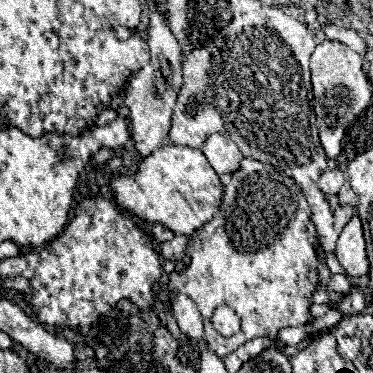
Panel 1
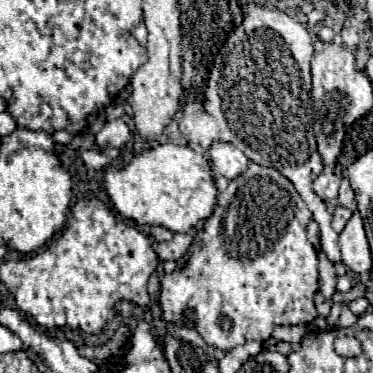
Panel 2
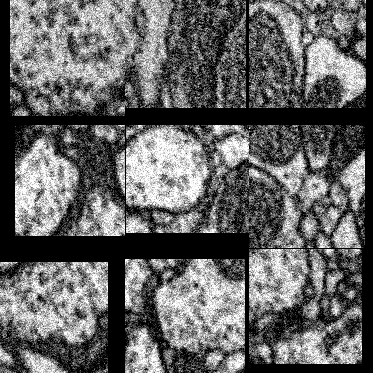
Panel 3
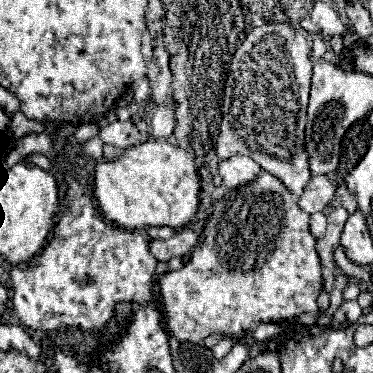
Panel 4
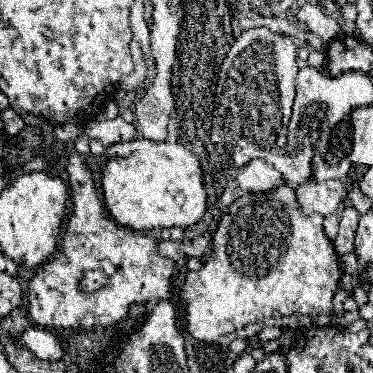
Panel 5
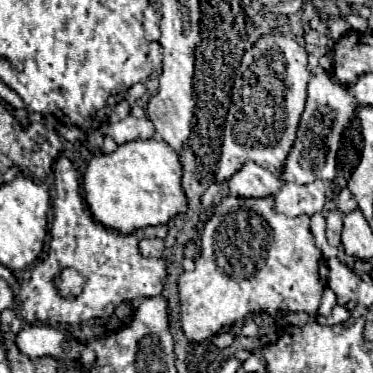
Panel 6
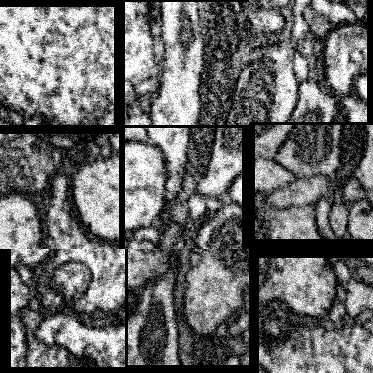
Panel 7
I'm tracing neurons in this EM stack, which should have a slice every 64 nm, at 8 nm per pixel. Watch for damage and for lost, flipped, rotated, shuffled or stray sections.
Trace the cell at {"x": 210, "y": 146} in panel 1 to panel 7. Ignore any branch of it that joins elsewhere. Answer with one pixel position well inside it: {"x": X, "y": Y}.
{"x": 264, "y": 176}

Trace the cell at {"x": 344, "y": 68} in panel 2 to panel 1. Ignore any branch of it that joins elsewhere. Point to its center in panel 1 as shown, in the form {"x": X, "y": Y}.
{"x": 342, "y": 91}

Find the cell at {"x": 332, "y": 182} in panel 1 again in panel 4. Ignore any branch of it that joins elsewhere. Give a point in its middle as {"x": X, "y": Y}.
{"x": 320, "y": 192}

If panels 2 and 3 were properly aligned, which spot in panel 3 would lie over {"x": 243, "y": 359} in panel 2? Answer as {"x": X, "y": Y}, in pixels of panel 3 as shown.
{"x": 239, "y": 368}

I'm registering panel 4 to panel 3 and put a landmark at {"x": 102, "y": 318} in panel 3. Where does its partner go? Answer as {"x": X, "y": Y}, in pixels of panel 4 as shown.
{"x": 119, "y": 305}

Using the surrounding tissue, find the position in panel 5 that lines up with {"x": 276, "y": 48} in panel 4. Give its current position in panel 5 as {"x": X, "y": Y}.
{"x": 263, "y": 47}

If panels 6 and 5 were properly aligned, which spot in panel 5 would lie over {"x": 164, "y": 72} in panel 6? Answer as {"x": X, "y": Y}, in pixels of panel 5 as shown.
{"x": 151, "y": 71}

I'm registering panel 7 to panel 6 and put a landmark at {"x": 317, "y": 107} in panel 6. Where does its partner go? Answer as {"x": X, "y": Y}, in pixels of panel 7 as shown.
{"x": 310, "y": 104}

